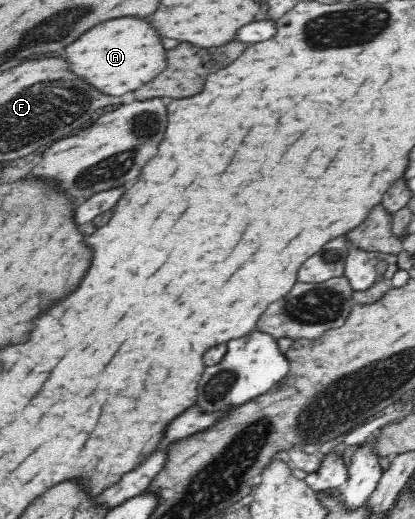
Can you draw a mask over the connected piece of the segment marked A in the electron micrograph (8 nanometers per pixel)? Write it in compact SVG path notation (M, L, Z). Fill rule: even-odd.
M120 17L96 25L92 31L84 33L76 43L72 43L72 47L68 47L66 57L72 63L74 73L88 79L96 89L114 97L136 91L168 67L162 35L150 21L140 17Z

